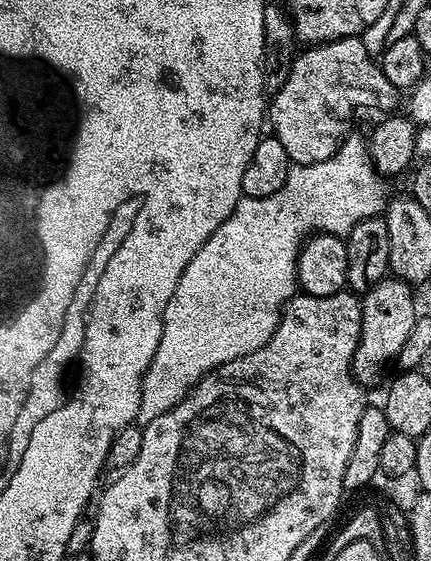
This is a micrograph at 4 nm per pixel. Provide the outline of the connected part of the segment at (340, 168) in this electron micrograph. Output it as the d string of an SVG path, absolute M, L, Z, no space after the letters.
M350 136L331 160L306 166L290 165L287 180L283 180L283 188L279 188L279 192L262 198L242 196L231 216L227 216L227 220L215 228L207 244L195 252L191 264L187 264L179 276L179 284L175 284L175 292L163 316L159 348L155 348L155 356L141 382L136 421L144 424L155 420L155 416L163 416L163 412L181 401L206 374L239 356L247 356L247 352L255 352L255 348L263 348L276 332L285 305L298 293L297 257L306 238L314 234L344 236L359 224L359 220L384 215L391 201L385 182L386 179L373 167L366 139Z

